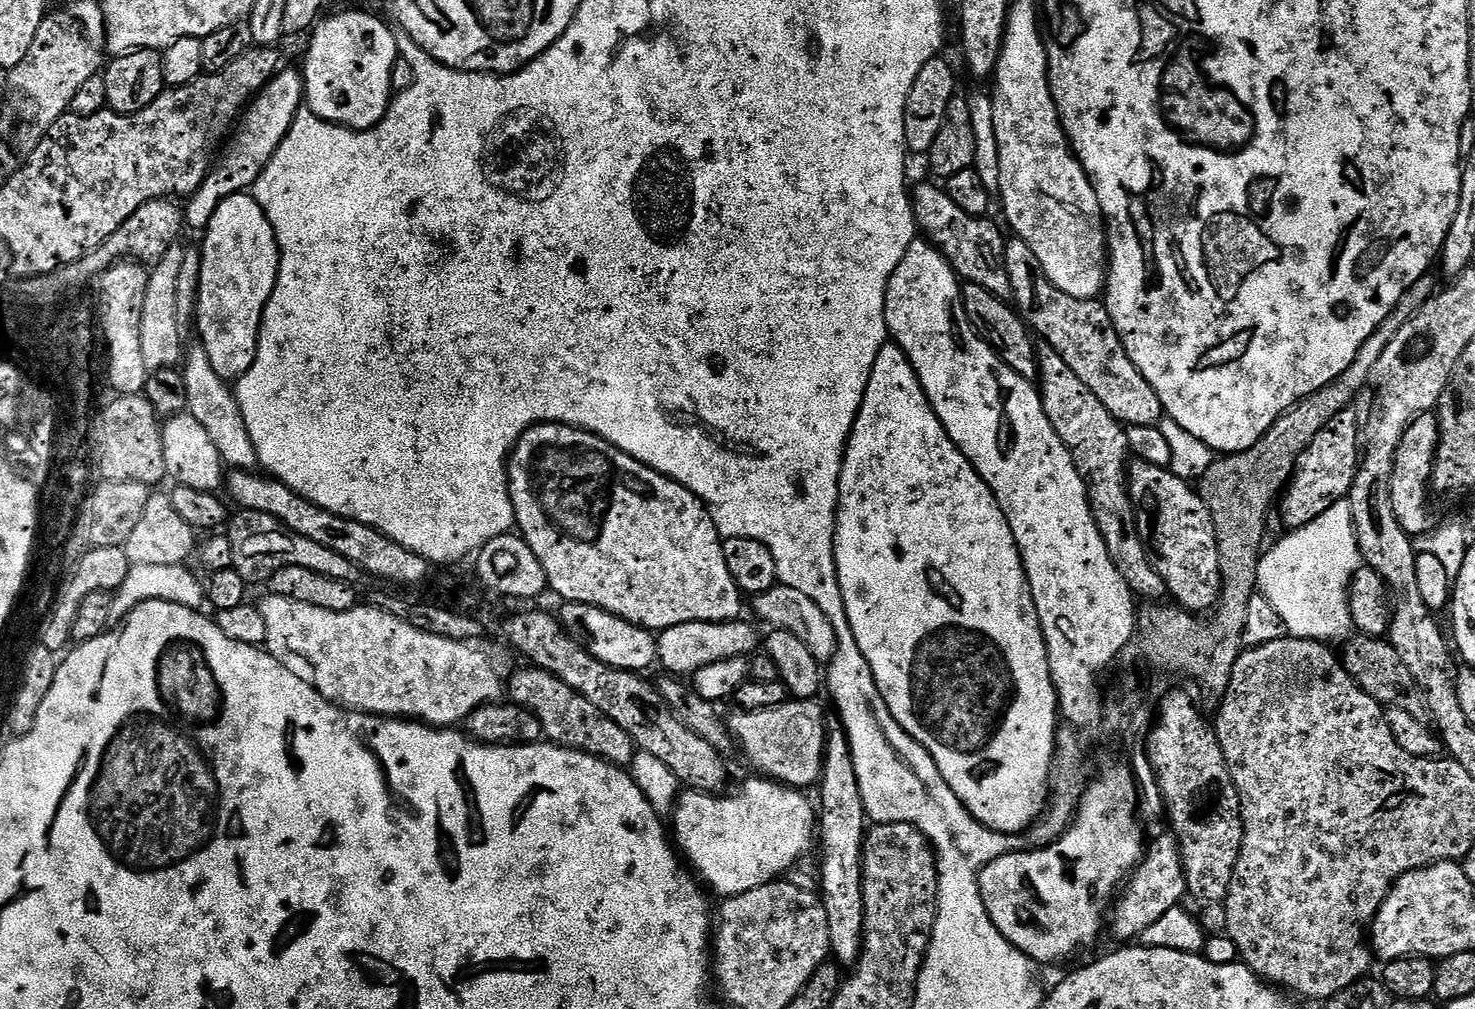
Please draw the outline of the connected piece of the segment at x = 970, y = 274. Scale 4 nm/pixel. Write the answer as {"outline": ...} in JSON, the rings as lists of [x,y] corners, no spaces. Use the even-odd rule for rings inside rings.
{"outline":[[[932,184],[918,185],[910,199],[912,213],[916,216],[916,227],[923,239],[933,244],[947,258],[961,281],[986,286],[986,290],[990,290],[999,300],[1008,300],[1012,287],[1004,265],[1006,236],[991,224],[991,219],[971,216],[958,210],[958,206],[950,202],[947,191],[943,187],[935,188]]]}

